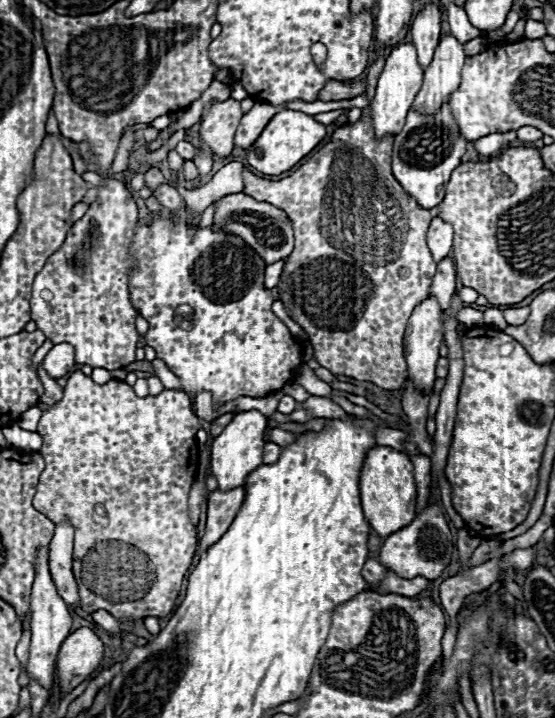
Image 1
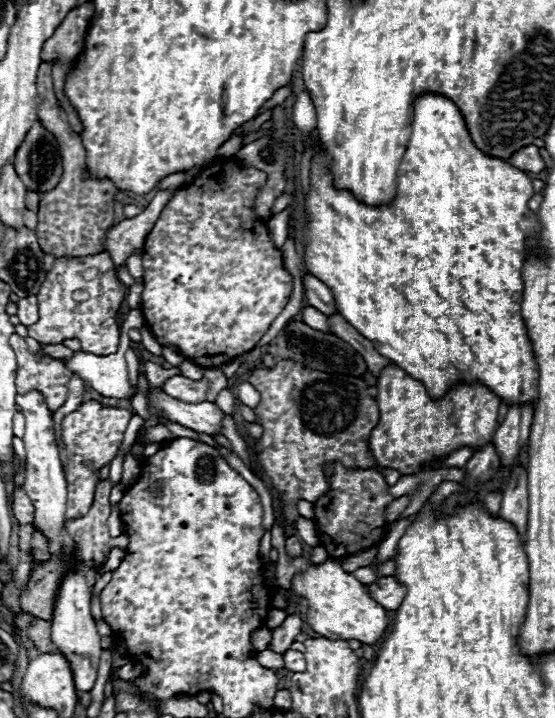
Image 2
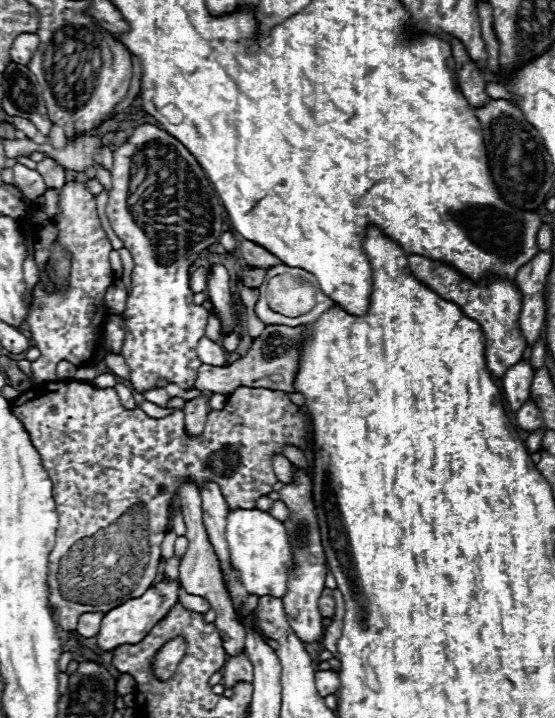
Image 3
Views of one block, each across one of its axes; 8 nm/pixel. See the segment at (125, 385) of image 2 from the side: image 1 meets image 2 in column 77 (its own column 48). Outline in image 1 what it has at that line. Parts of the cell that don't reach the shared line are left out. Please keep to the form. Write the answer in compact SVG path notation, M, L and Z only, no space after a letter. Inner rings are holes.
M68 342L56 344L44 358L42 366L52 378L62 378L74 370L74 348Z

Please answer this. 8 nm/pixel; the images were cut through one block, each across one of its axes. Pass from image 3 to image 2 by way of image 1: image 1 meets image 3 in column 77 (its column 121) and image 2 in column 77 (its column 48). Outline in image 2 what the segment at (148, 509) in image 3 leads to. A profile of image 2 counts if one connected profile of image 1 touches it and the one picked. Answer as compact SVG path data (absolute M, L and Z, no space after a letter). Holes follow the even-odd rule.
M90 398L62 420L62 440L68 450L68 470L66 470L68 502L64 514L66 522L76 520L84 516L84 510L90 510L98 484L98 470L102 466L108 466L115 457L132 416L134 416L132 410L108 408L102 406L98 400Z

